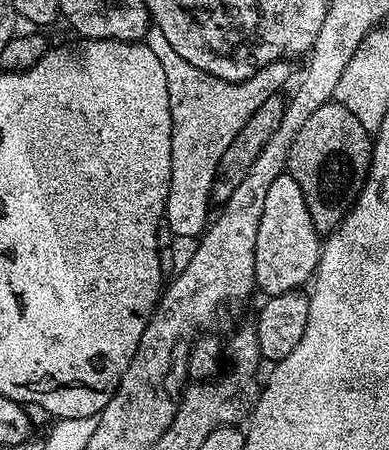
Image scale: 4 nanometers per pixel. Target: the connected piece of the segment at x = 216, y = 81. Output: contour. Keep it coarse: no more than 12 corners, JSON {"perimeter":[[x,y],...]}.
{"perimeter":[[159,28],[144,43],[168,81],[171,173],[163,221],[208,226],[224,152],[290,74],[239,84],[184,61]]}

